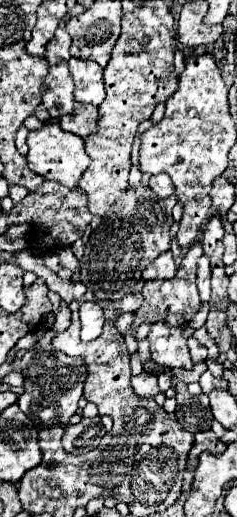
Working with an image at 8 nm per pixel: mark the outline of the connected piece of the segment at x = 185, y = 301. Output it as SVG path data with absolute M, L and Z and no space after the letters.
M197 241L197 243L193 243L193 247L189 247L189 251L185 253L185 257L183 257L183 261L181 261L181 265L179 265L179 269L177 269L177 275L175 275L171 281L145 281L145 287L143 287L143 297L145 297L145 301L143 301L143 305L141 305L141 309L139 309L137 313L133 313L133 315L127 313L127 315L121 315L121 317L117 319L117 329L119 329L119 333L125 335L127 327L131 327L131 325L133 325L133 327L139 327L143 321L155 323L155 321L159 321L159 319L171 323L173 327L187 325L187 323L191 321L191 317L199 311L199 305L201 305L199 293L197 293L197 285L195 285L197 259L199 259L201 255L203 255L203 247L201 247L201 243Z

